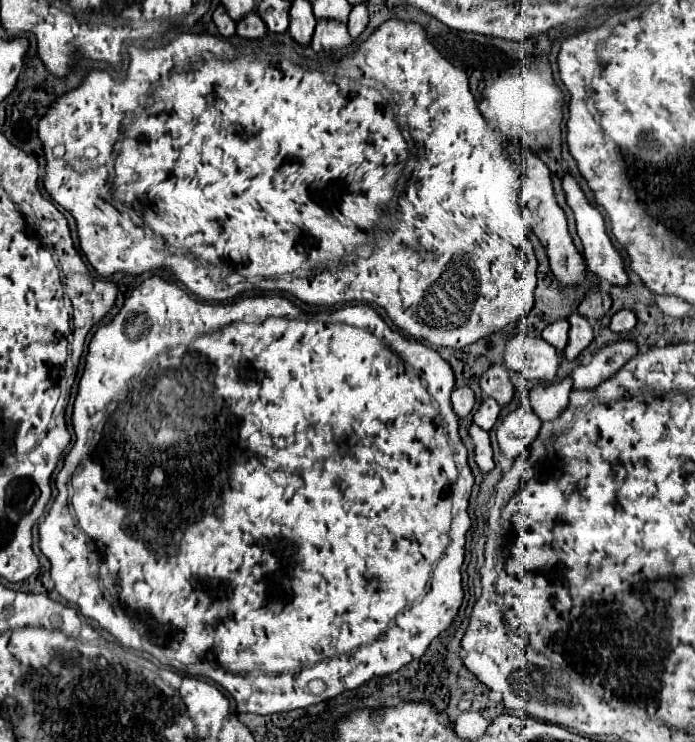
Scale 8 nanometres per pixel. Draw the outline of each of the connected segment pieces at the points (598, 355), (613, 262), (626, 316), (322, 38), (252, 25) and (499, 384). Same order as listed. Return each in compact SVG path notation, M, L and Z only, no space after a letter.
M620 341L598 349L588 365L580 365L572 371L570 377L574 381L574 389L590 391L598 387L598 383L616 375L618 369L622 369L634 357L634 353L638 353L638 347L630 341Z
M564 175L564 181L562 181L562 187L566 191L566 201L568 205L572 207L574 215L576 215L576 227L578 227L578 235L582 239L582 245L584 245L584 257L586 257L586 265L590 269L592 275L596 275L598 279L602 281L608 281L610 285L616 285L616 287L626 287L630 285L630 279L628 279L628 273L624 269L624 259L622 255L618 253L618 249L612 245L610 237L606 235L606 227L604 227L604 219L600 215L600 211L596 207L592 207L588 203L588 199L584 197L582 189L578 187L576 179L572 175Z
M618 311L612 315L612 321L610 321L610 329L614 333L628 333L632 331L636 325L636 315L632 311Z
M320 21L314 31L312 39L312 49L316 53L330 53L330 51L340 51L352 45L352 39L346 31L346 25L338 21Z
M252 11L250 15L246 15L242 19L242 23L236 25L236 35L242 39L262 39L266 35L266 25L264 21L258 17L256 11Z
M492 365L482 377L482 393L484 397L496 399L502 407L508 405L514 397L514 387L510 381L510 371L504 365Z

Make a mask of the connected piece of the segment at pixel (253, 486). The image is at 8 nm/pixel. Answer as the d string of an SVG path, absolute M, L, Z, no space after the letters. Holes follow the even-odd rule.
M152 275L152 277L148 277L148 279L146 279L146 281L144 281L144 283L140 283L140 285L138 285L138 287L136 287L136 289L134 289L134 291L132 291L132 295L130 295L130 297L128 297L128 299L126 299L126 301L124 301L124 305L122 305L122 309L120 309L120 311L118 311L118 315L114 315L114 317L112 317L112 321L108 321L108 323L104 323L104 325L100 325L100 327L98 327L98 331L96 331L96 333L94 333L94 337L92 337L92 341L90 341L90 345L88 345L88 355L86 355L86 367L84 367L84 373L82 373L82 379L80 379L80 385L78 385L78 395L76 395L76 401L74 401L74 413L72 413L72 423L74 423L74 433L76 433L76 441L75 441L75 444L74 444L74 446L73 446L73 448L72 448L72 449L71 449L71 450L70 450L70 453L68 453L68 454L67 454L67 455L66 455L66 456L65 456L65 458L64 458L64 463L63 463L63 467L62 467L62 469L61 469L61 470L60 470L60 472L59 472L59 473L58 473L58 475L57 475L57 477L56 477L56 479L55 479L55 485L56 485L56 488L57 488L57 490L58 490L58 497L56 497L56 501L54 501L54 503L52 503L52 507L50 507L50 511L48 511L48 515L46 515L46 517L44 517L44 521L42 521L42 523L38 523L38 535L40 535L40 543L38 543L38 545L40 545L40 551L42 551L42 553L44 553L44 555L46 555L46 557L48 557L48 561L50 561L50 565L52 565L52 569L50 569L50 573L52 573L52 579L54 579L54 585L56 585L56 591L58 591L58 593L60 593L60 595L62 595L62 597L64 597L64 599L66 599L66 601L68 601L68 603L74 603L74 605L78 605L78 609L80 609L80 613L82 613L82 615L84 615L84 617L88 617L88 619L92 619L92 621L96 621L96 623L98 623L98 625L100 625L100 627L102 627L102 629L106 629L106 631L107 631L107 633L103 633L103 634L102 634L102 633L100 633L100 634L99 634L99 633L98 633L98 639L94 639L94 641L82 641L82 643L96 643L96 645L102 645L102 643L106 643L106 645L112 645L112 647L116 647L116 649L122 649L122 651L128 651L128 653L132 653L132 655L136 655L136 657L138 657L138 659L146 659L146 661L150 661L150 663L152 663L152 665L156 665L156 667L158 667L158 665L163 665L163 666L164 666L164 665L165 665L165 666L166 666L166 667L169 667L169 668L171 668L171 669L174 669L174 670L177 670L177 671L182 671L182 672L185 672L185 673L187 673L187 674L189 674L189 675L191 675L191 676L195 676L195 677L197 677L197 676L199 676L199 674L202 674L202 675L204 675L204 677L210 677L210 679L212 679L212 681L216 681L216 683L218 683L218 685L222 685L222 687L224 687L224 689L226 689L226 691L228 691L228 693L230 693L230 695L232 695L232 697L234 697L234 699L236 699L236 705L238 705L238 711L240 711L240 713L256 713L256 715L270 715L270 713L280 713L280 711L292 711L292 709L300 709L300 707L310 707L310 705L316 705L316 703L320 703L320 701L326 701L326 699L332 699L332 697L336 697L336 695L340 695L340 693L344 693L344 691L350 691L350 689L358 689L358 687L360 687L360 685L364 685L364 683L366 683L366 681L370 681L370 679L374 679L374 677L384 677L384 675L390 675L390 673L396 673L396 671L398 671L398 669L400 669L400 667L404 667L404 665L406 665L406 663L410 663L410 661L414 661L414 659L418 659L418 657L422 657L422 655L424 655L424 651L426 651L426 649L428 649L428 645L430 645L430 643L432 643L432 639L436 639L436 637L438 637L438 635L440 635L440 633L444 633L444 631L446 631L446 629L448 629L448 627L450 627L450 625L452 625L452 621L454 621L454 617L456 617L456 613L458 613L458 609L460 609L460 605L462 605L462 599L464 599L464 591L462 591L462 575L460 575L460 567L462 567L462 561L464 561L464 556L465 556L465 543L466 543L466 533L468 533L468 531L469 531L469 529L470 529L470 525L472 525L472 523L470 523L470 516L469 516L469 512L468 512L468 507L469 507L469 499L470 499L470 493L471 493L471 488L472 488L472 486L473 486L473 485L474 485L474 477L473 477L473 475L472 475L472 472L471 472L471 469L470 469L470 466L469 466L469 465L468 465L468 463L467 463L467 462L468 462L468 450L467 450L467 448L466 448L466 447L465 447L465 446L464 446L464 443L462 443L462 439L460 439L460 435L458 435L458 417L456 417L456 415L454 415L454 411L452 411L452 405L450 405L450 395L452 395L452 391L454 391L454 373L452 373L452 367L450 367L450 365L448 365L448 363L446 363L446 361L444 361L444 359L442 359L442 357L440 357L440 355L438 355L438 353L436 353L436 351L434 351L434 349L430 349L430 347L426 347L426 345L422 345L422 343L418 343L418 341L410 341L410 339L406 339L406 337L402 337L402 335L396 335L396 333L392 333L392 331L390 331L390 329L388 329L388 325L386 325L386 323L384 323L384 321L382 321L382 319L380 319L380 315L378 315L378 313L376 313L376 311L374 311L374 309L372 309L372 307L368 307L368 305L348 305L348 307L342 307L342 309L336 309L336 311L334 311L334 313L330 313L330 315L328 315L328 317L330 317L330 319L334 319L334 321L338 321L338 323L330 323L330 321L328 321L328 319L313 319L313 317L312 317L312 316L311 316L311 315L308 315L308 314L306 314L306 313L304 313L304 312L303 312L303 311L301 311L301 310L300 310L300 309L299 309L299 308L298 308L298 307L296 307L296 306L295 306L295 305L293 305L293 304L292 304L292 303L291 303L291 302L290 302L290 301L289 301L289 300L288 300L288 299L286 299L286 298L283 298L283 297L282 297L282 296L281 296L281 295L279 295L279 294L272 294L272 295L267 295L267 296L258 296L258 297L246 297L246 299L238 299L238 301L232 301L232 303L218 303L218 305L212 305L212 303L204 303L204 301L196 301L196 299L192 299L192 297L190 297L190 295L188 295L188 293L186 293L186 291L182 291L182 289L180 289L180 287L178 287L178 285L176 285L176 283L170 283L170 281L166 281L166 279L162 279L162 277L160 277L160 275ZM160 369L163 369L163 370L164 370L164 375L155 375L155 374L156 374L156 372L157 372L157 371L158 371L158 370L160 370ZM208 375L210 375L210 377L212 377L212 379L214 379L214 389L198 389L198 385L200 385L200 387L202 387L202 385L206 385L206 383L208 383L208 385L210 385L210 383L212 383L212 381L210 381L210 377L208 377ZM216 389L218 389L218 393L220 393L220 397L222 397L222 399L224 399L224 401L226 401L226 407L228 407L228 409L230 409L230 413L228 413L228 411L214 411L214 413L212 413L212 419L194 419L194 421L190 421L190 419L186 419L186 413L192 413L192 415L196 415L196 413L198 413L198 411L206 411L206 409L216 409L216 405L218 405L218 399L216 399ZM176 411L178 411L178 415L180 415L180 419L166 419L166 413L170 413L170 415L172 415L172 413L176 413ZM366 643L368 643L368 645L372 645L372 651L356 651L356 649L358 649L358 647L362 647L362 645L366 645ZM314 679L320 679L320 681L322 681L322 683L324 683L324 685L326 685L326 689L324 689L324 691L322 691L322 693L320 693L320 695L314 695L314 693L312 693L312 691L310 691L310 689L308 689L308 683L310 683L310 681L314 681Z

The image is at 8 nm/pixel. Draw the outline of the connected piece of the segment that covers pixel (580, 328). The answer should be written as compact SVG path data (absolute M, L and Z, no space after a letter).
M576 311L568 317L568 323L570 323L570 339L564 349L564 357L568 361L574 361L592 343L594 333L592 333L590 323L582 315L578 315Z

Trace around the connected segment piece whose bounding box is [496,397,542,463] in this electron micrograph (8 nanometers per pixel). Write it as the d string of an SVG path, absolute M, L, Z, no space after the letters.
M528 397L522 399L522 403L516 411L512 411L510 415L504 417L496 435L498 435L500 451L504 453L504 457L510 463L514 463L518 457L522 457L526 453L526 449L534 443L534 439L540 431L540 425L542 423L534 415Z

